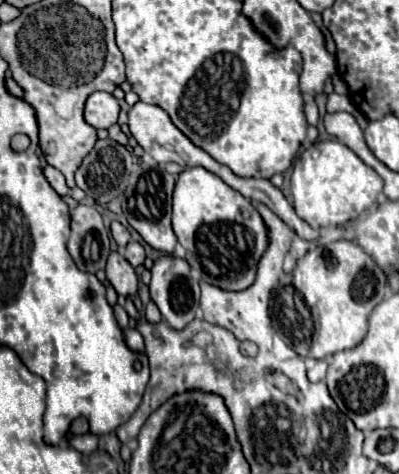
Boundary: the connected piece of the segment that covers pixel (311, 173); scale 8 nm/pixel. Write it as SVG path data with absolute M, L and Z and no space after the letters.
M321 140L311 144L295 160L291 174L291 194L295 212L315 230L341 226L357 218L375 204L381 192L383 180L379 178L379 174L339 140Z

